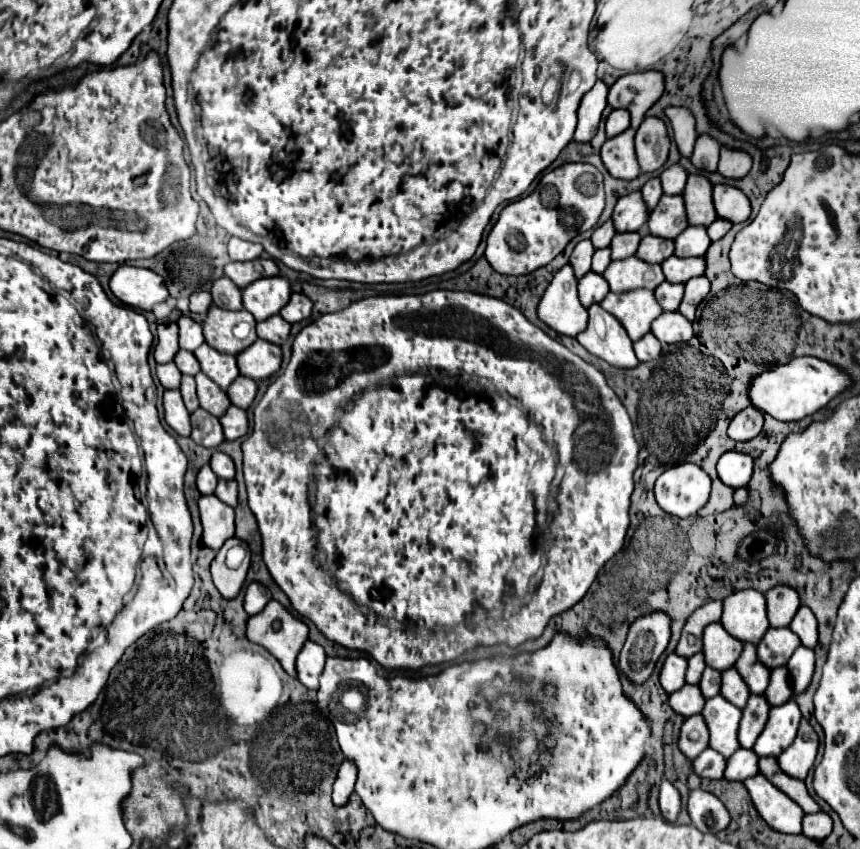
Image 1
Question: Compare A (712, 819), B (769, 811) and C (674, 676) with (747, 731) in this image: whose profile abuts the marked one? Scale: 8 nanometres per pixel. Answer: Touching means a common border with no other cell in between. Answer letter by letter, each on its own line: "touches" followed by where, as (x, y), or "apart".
A: apart
B: apart
C: apart

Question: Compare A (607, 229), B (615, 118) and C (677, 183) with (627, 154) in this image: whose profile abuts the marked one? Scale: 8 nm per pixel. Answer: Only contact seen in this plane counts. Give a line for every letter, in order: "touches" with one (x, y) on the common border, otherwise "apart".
A: apart
B: touches (619, 133)
C: apart

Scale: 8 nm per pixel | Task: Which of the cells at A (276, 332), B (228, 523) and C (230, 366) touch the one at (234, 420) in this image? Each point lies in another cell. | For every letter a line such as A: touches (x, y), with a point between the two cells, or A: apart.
A: apart
B: apart
C: apart

